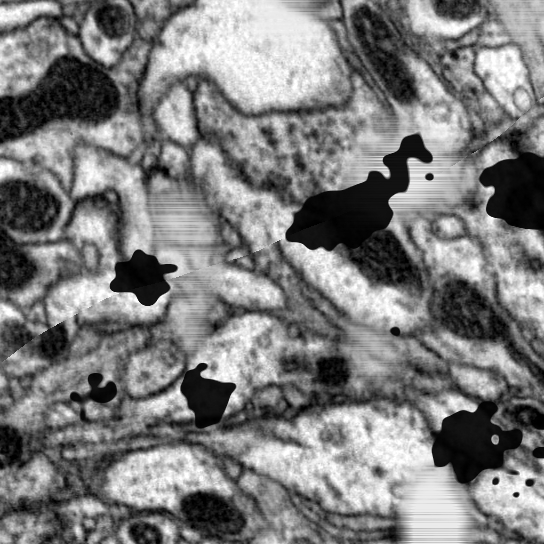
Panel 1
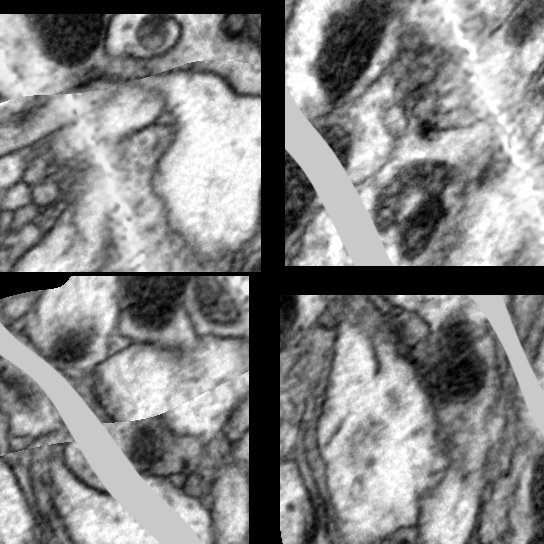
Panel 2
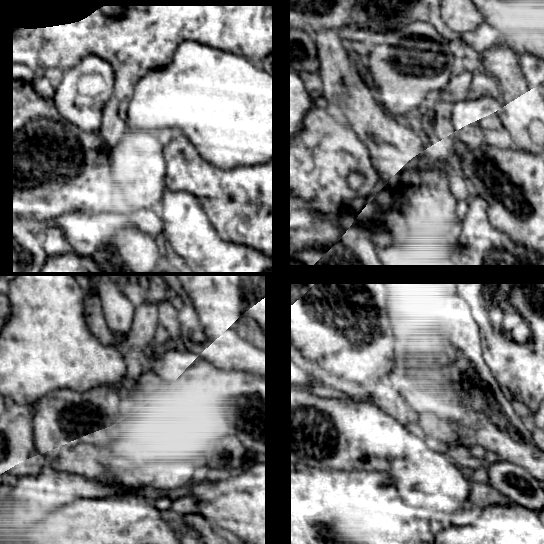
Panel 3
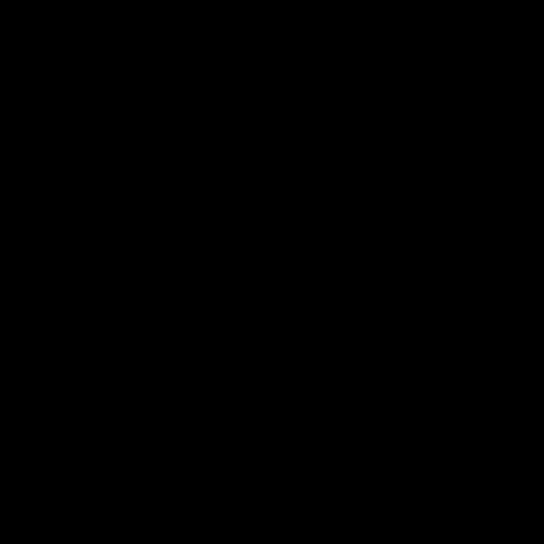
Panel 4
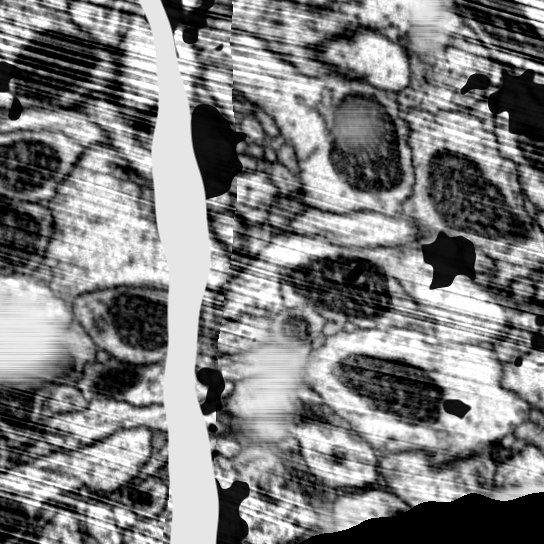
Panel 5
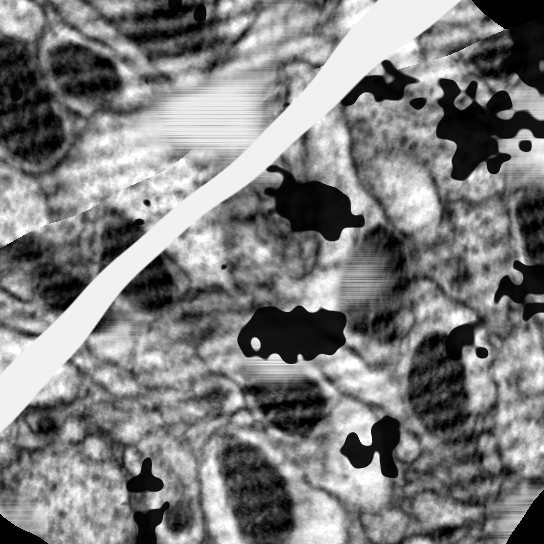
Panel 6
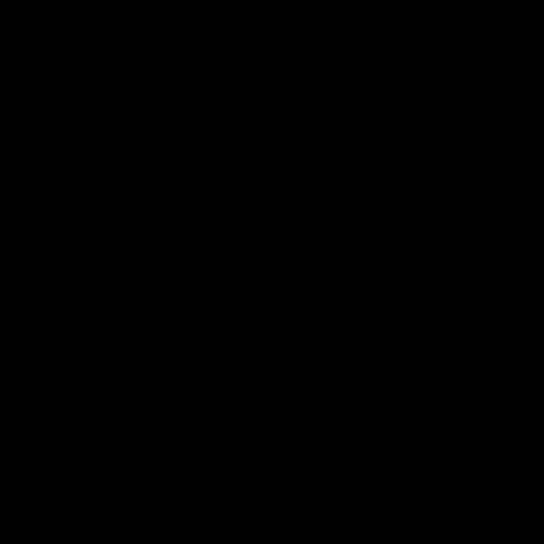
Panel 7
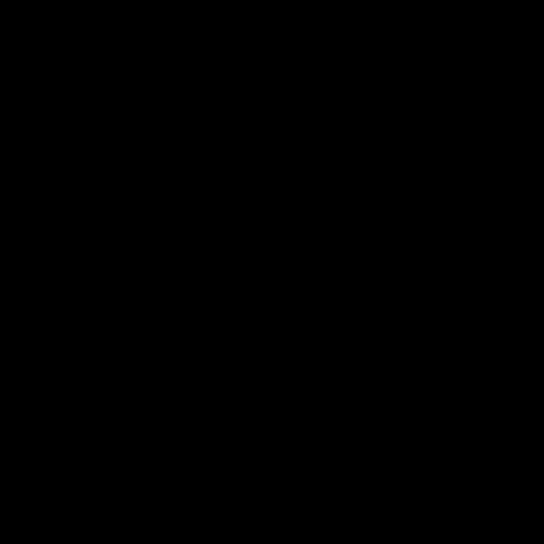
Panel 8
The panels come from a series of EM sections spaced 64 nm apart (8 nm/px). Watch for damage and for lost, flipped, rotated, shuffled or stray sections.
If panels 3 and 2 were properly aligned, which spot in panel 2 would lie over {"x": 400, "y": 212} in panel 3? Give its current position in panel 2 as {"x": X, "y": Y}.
{"x": 438, "y": 68}

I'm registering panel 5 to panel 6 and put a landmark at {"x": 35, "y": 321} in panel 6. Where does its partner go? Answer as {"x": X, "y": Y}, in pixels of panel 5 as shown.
{"x": 104, "y": 421}

